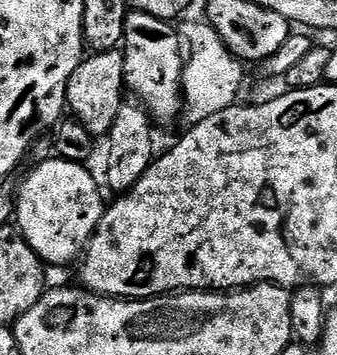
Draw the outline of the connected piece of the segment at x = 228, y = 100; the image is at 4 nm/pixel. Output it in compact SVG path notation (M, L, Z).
M188 21L184 26L179 26L178 36L186 54L182 78L182 117L183 120L188 120L189 126L193 126L202 123L202 119L210 119L210 115L218 115L218 111L226 111L231 105L237 104L239 97L236 96L244 81L245 66L207 23L195 25Z

